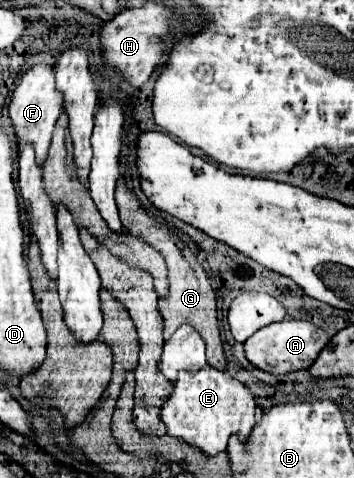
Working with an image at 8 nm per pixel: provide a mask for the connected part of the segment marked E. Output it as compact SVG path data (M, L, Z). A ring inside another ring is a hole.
M206 365L196 375L180 371L180 379L176 381L170 399L164 403L160 419L170 437L176 437L212 457L226 451L232 435L238 435L240 441L248 441L252 427L256 425L254 409L256 401L244 383L232 379L228 371L216 371Z

